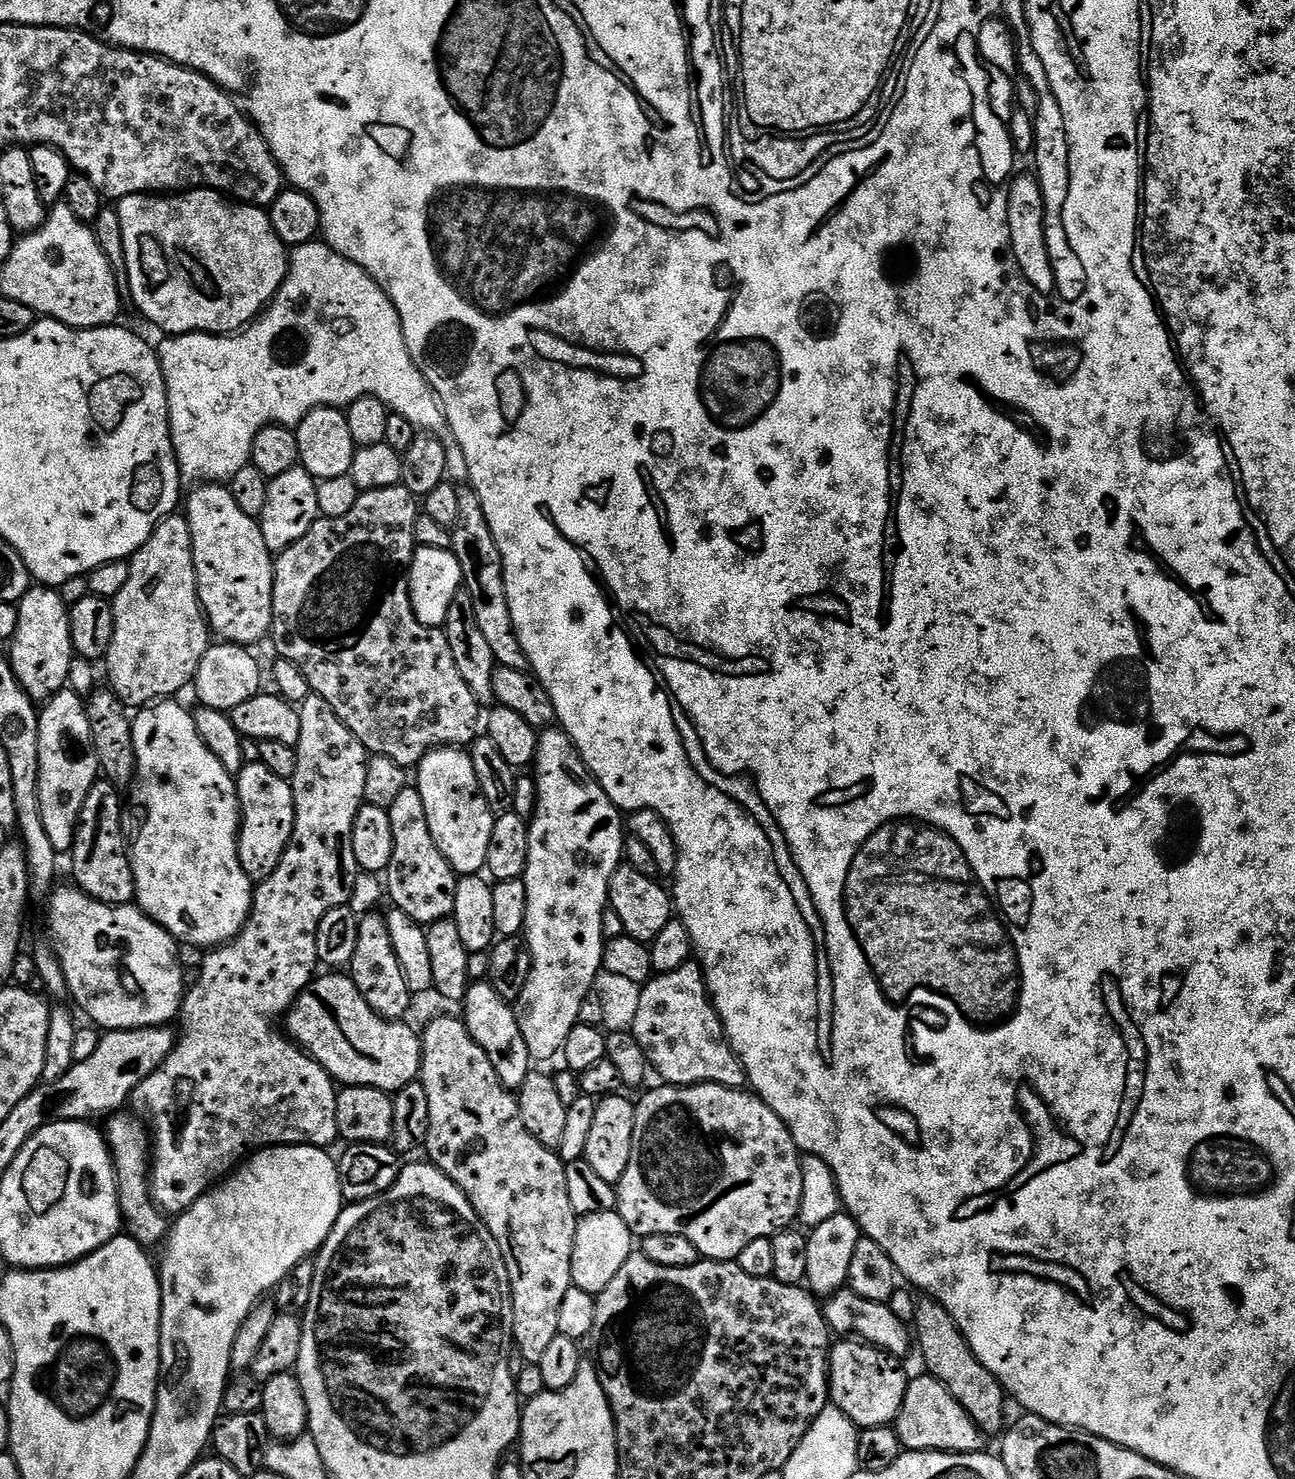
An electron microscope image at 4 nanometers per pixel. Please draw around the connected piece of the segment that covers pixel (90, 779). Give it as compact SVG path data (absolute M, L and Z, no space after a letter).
M71 690L56 693L39 709L40 725L38 726L38 802L42 810L42 826L46 826L46 835L54 845L57 854L68 854L76 841L76 826L80 823L82 806L95 786L102 769L96 751L94 738L90 734L90 718L82 696Z

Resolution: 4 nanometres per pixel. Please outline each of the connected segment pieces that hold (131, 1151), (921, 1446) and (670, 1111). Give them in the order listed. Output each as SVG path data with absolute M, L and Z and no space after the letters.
M113 1114L107 1117L106 1143L112 1154L112 1162L116 1165L116 1181L118 1182L118 1198L120 1199L120 1215L127 1235L145 1246L159 1245L170 1232L170 1220L156 1206L152 1199L150 1187L150 1132L140 1120L124 1114Z
M921 1374L917 1380L916 1377L909 1379L906 1398L900 1407L899 1416L894 1421L894 1427L900 1436L901 1445L909 1452L982 1452L986 1448L986 1437L978 1430L970 1414L966 1414L966 1410L962 1410L962 1406L954 1402L950 1390L946 1390L942 1382L927 1374Z
M689 1084L687 1086L659 1086L653 1092L643 1093L644 1101L636 1104L636 1125L634 1126L634 1146L632 1157L626 1166L626 1174L615 1185L616 1211L626 1222L626 1226L632 1231L633 1237L643 1238L650 1234L682 1234L682 1238L690 1238L694 1246L698 1246L701 1257L710 1260L735 1261L758 1238L773 1237L778 1232L785 1231L791 1220L795 1221L800 1214L802 1202L802 1166L800 1161L802 1153L796 1147L790 1130L766 1106L760 1101L760 1097L748 1090L727 1088L717 1084Z

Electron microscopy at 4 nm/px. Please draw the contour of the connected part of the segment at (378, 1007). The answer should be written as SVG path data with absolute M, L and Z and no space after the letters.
M371 910L360 916L358 950L350 965L350 975L373 1011L387 1020L403 1021L411 1010L413 993L408 991L394 942L390 942L387 919L383 915L379 916L378 912Z

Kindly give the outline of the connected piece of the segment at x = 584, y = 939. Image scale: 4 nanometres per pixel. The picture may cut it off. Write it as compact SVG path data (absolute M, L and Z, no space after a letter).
M544 730L539 733L540 748L536 751L534 761L534 775L536 778L536 814L531 817L528 829L530 830L530 858L523 874L523 882L526 886L526 922L524 923L523 935L530 954L532 955L532 969L530 978L522 990L520 999L515 1005L518 1026L522 1030L522 1038L526 1038L526 1050L530 1050L533 1061L548 1060L551 1056L559 1057L564 1050L566 1038L570 1038L570 1030L574 1030L580 1018L580 1007L582 1002L593 991L592 983L596 980L596 975L601 975L604 967L604 946L606 935L604 936L604 908L609 907L608 887L612 881L612 875L622 863L624 855L624 842L626 839L626 824L620 821L622 817L621 809L602 790L602 786L592 777L592 771L584 765L584 759L576 751L572 740L563 730Z

